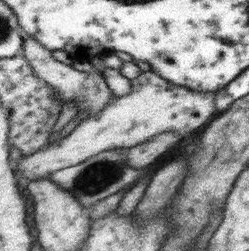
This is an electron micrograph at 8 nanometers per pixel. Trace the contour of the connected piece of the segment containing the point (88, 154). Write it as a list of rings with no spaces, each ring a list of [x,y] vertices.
[[[152,70],[143,71],[131,81],[131,92],[125,96],[114,94],[101,112],[86,118],[65,138],[46,145],[35,154],[23,156],[17,162],[18,176],[30,181],[46,180],[59,170],[87,162],[92,156],[120,148],[133,148],[164,132],[191,134],[197,128],[209,125],[211,116],[219,112],[215,105],[217,92],[197,92],[186,86],[177,86]]]

